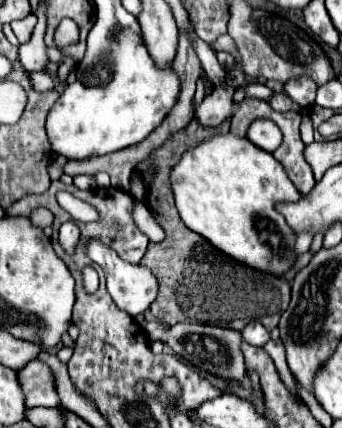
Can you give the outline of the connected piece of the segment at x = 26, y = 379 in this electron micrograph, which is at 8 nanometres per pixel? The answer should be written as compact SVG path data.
M40 359L30 361L18 371L20 385L26 393L26 407L58 407L60 399L54 387L54 373Z

